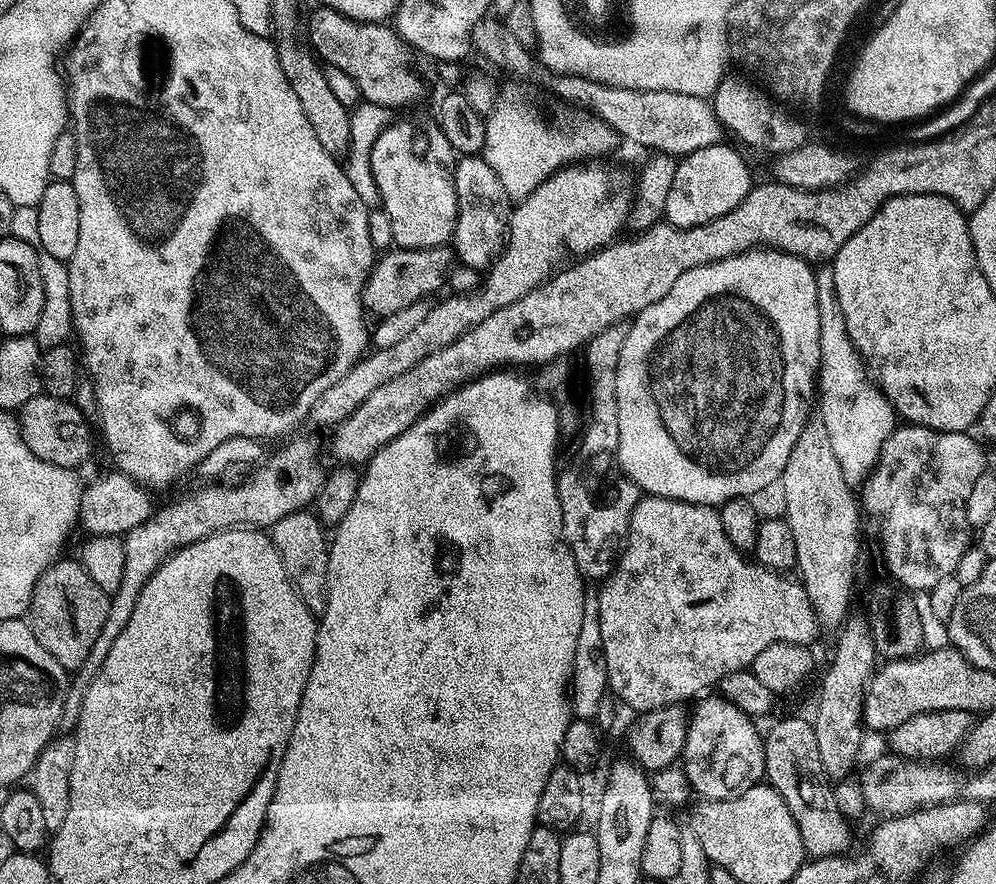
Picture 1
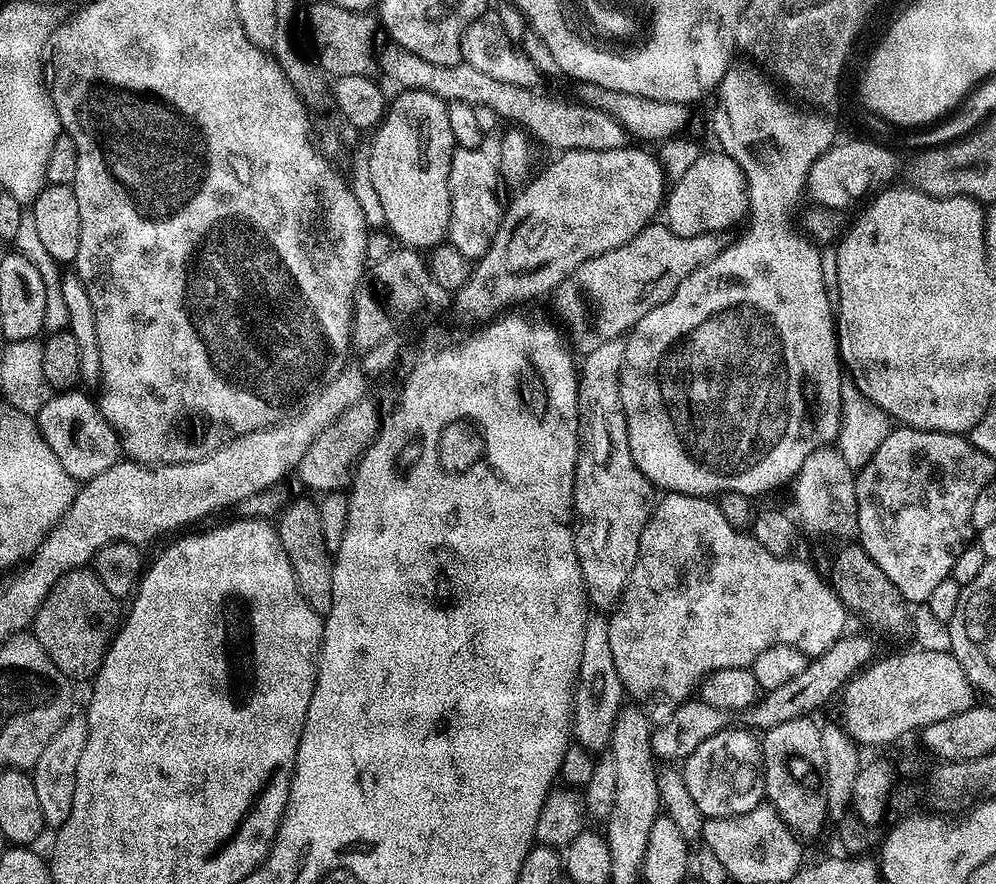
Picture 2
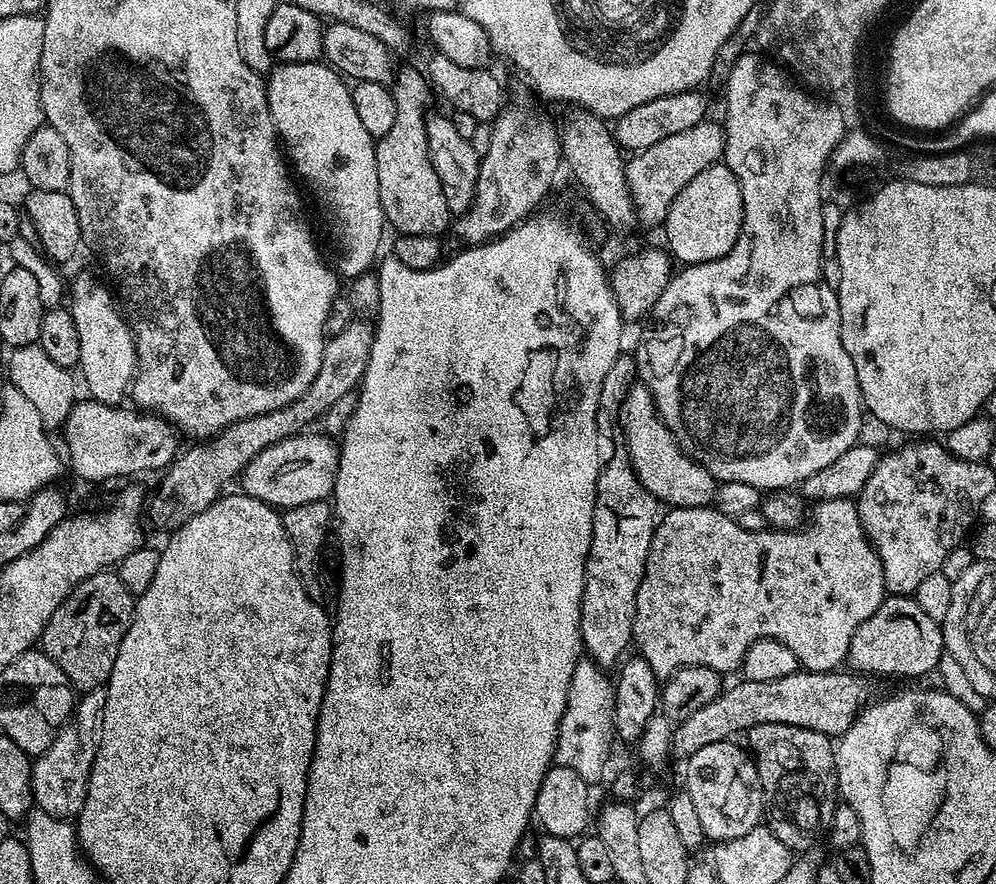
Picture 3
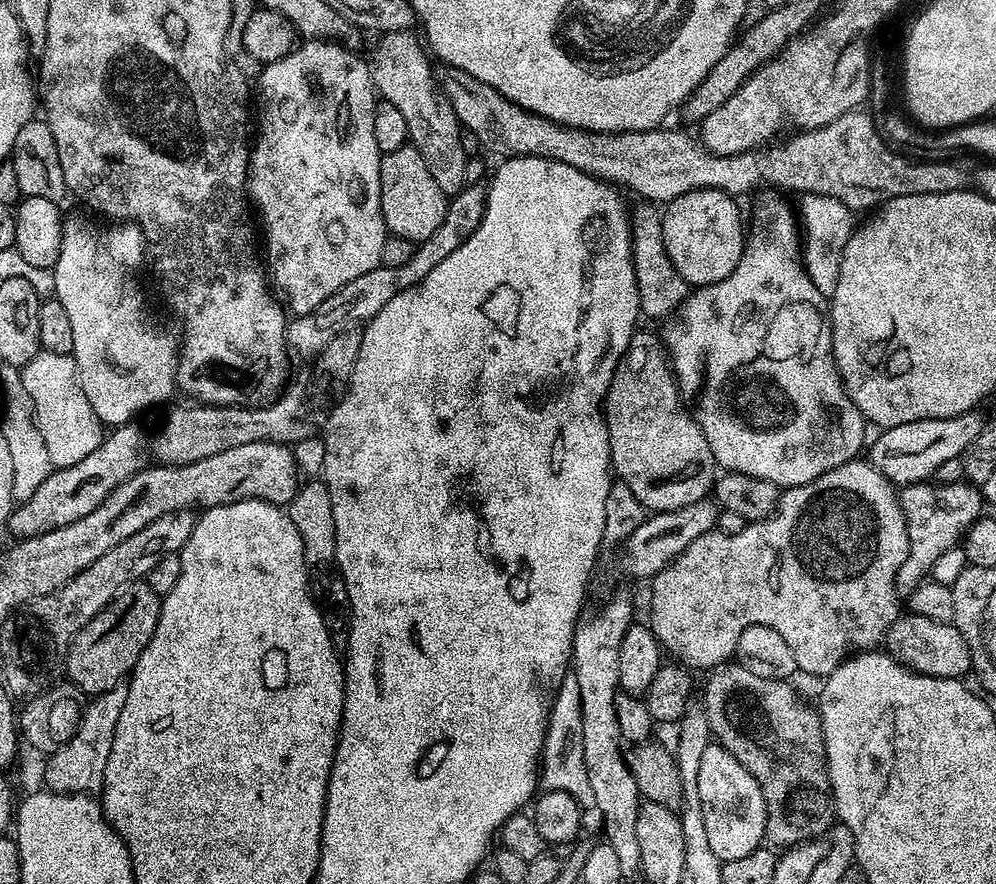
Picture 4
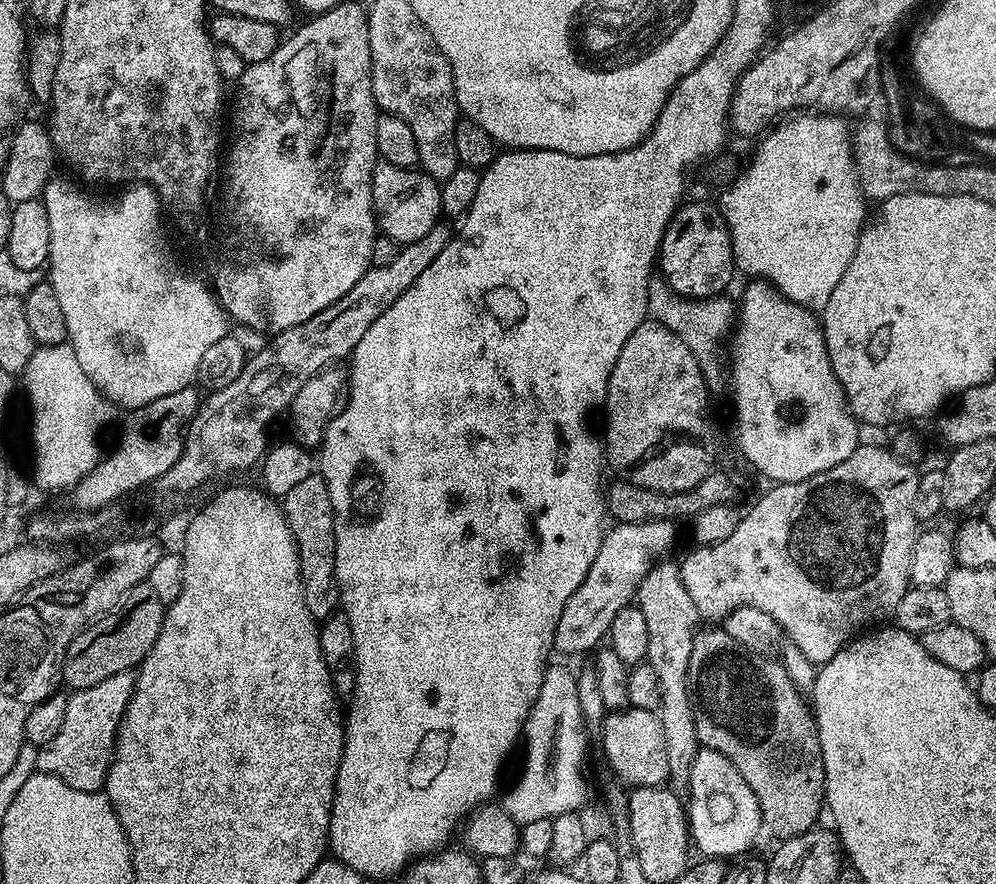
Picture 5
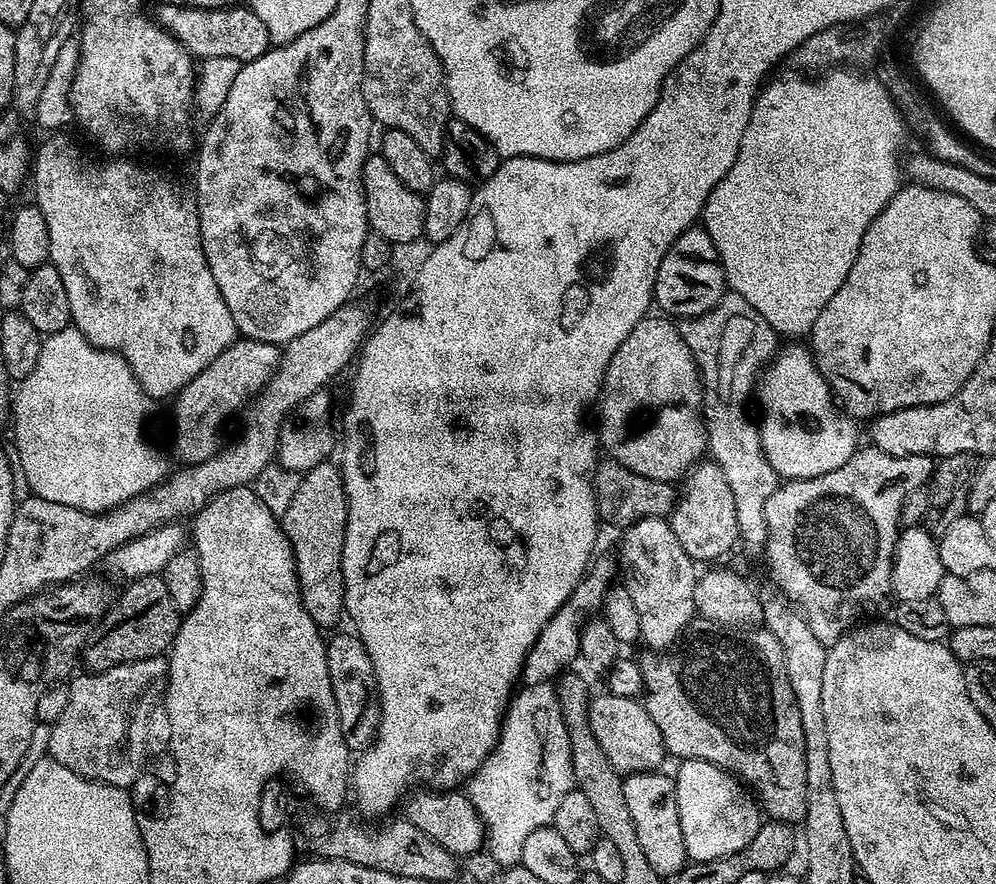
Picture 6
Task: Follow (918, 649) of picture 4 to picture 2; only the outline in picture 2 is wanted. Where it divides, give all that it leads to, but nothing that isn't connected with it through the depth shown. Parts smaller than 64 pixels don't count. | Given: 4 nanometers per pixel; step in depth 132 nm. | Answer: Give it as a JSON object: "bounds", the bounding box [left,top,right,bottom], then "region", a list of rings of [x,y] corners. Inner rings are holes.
{"bounds":[652,634,873,762],"region":[[[845,634],[838,642],[834,642],[834,646],[830,646],[830,650],[826,650],[820,656],[811,657],[802,674],[774,690],[764,692],[762,698],[757,699],[756,703],[748,708],[727,712],[714,706],[706,706],[706,702],[698,698],[689,698],[677,707],[680,709],[661,728],[659,725],[653,731],[652,752],[664,762],[683,762],[690,754],[694,754],[694,750],[698,750],[698,746],[702,746],[702,742],[706,742],[706,738],[714,738],[714,734],[718,734],[723,728],[735,725],[737,728],[755,730],[763,734],[774,726],[782,726],[782,722],[811,717],[816,714],[812,712],[818,711],[832,695],[835,697],[844,685],[873,659],[871,656],[870,637]]]}

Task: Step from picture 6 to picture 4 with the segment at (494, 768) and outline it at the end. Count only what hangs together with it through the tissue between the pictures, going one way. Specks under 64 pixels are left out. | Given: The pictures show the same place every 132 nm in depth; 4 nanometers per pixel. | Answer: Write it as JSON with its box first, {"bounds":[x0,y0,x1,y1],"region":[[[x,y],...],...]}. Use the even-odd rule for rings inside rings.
{"bounds":[543,674,594,810],"region":[[[571,674],[565,676],[552,701],[552,710],[548,714],[543,767],[548,767],[552,775],[553,792],[568,792],[580,803],[581,809],[588,810],[594,805],[594,790],[590,790],[590,778],[586,778],[586,758],[582,758],[582,714],[580,713],[580,695],[578,694],[578,678]]]}

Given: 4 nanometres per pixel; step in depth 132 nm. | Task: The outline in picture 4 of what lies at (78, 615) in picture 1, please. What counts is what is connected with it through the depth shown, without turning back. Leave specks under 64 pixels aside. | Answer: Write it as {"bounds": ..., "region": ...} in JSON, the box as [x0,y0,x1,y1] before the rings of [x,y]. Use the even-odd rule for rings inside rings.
{"bounds":[68,582,161,694],"region":[[[133,582],[87,624],[80,625],[75,633],[76,641],[68,648],[68,676],[73,680],[69,681],[87,694],[99,694],[117,687],[131,673],[136,657],[152,637],[160,602],[161,597],[148,583]]]}

